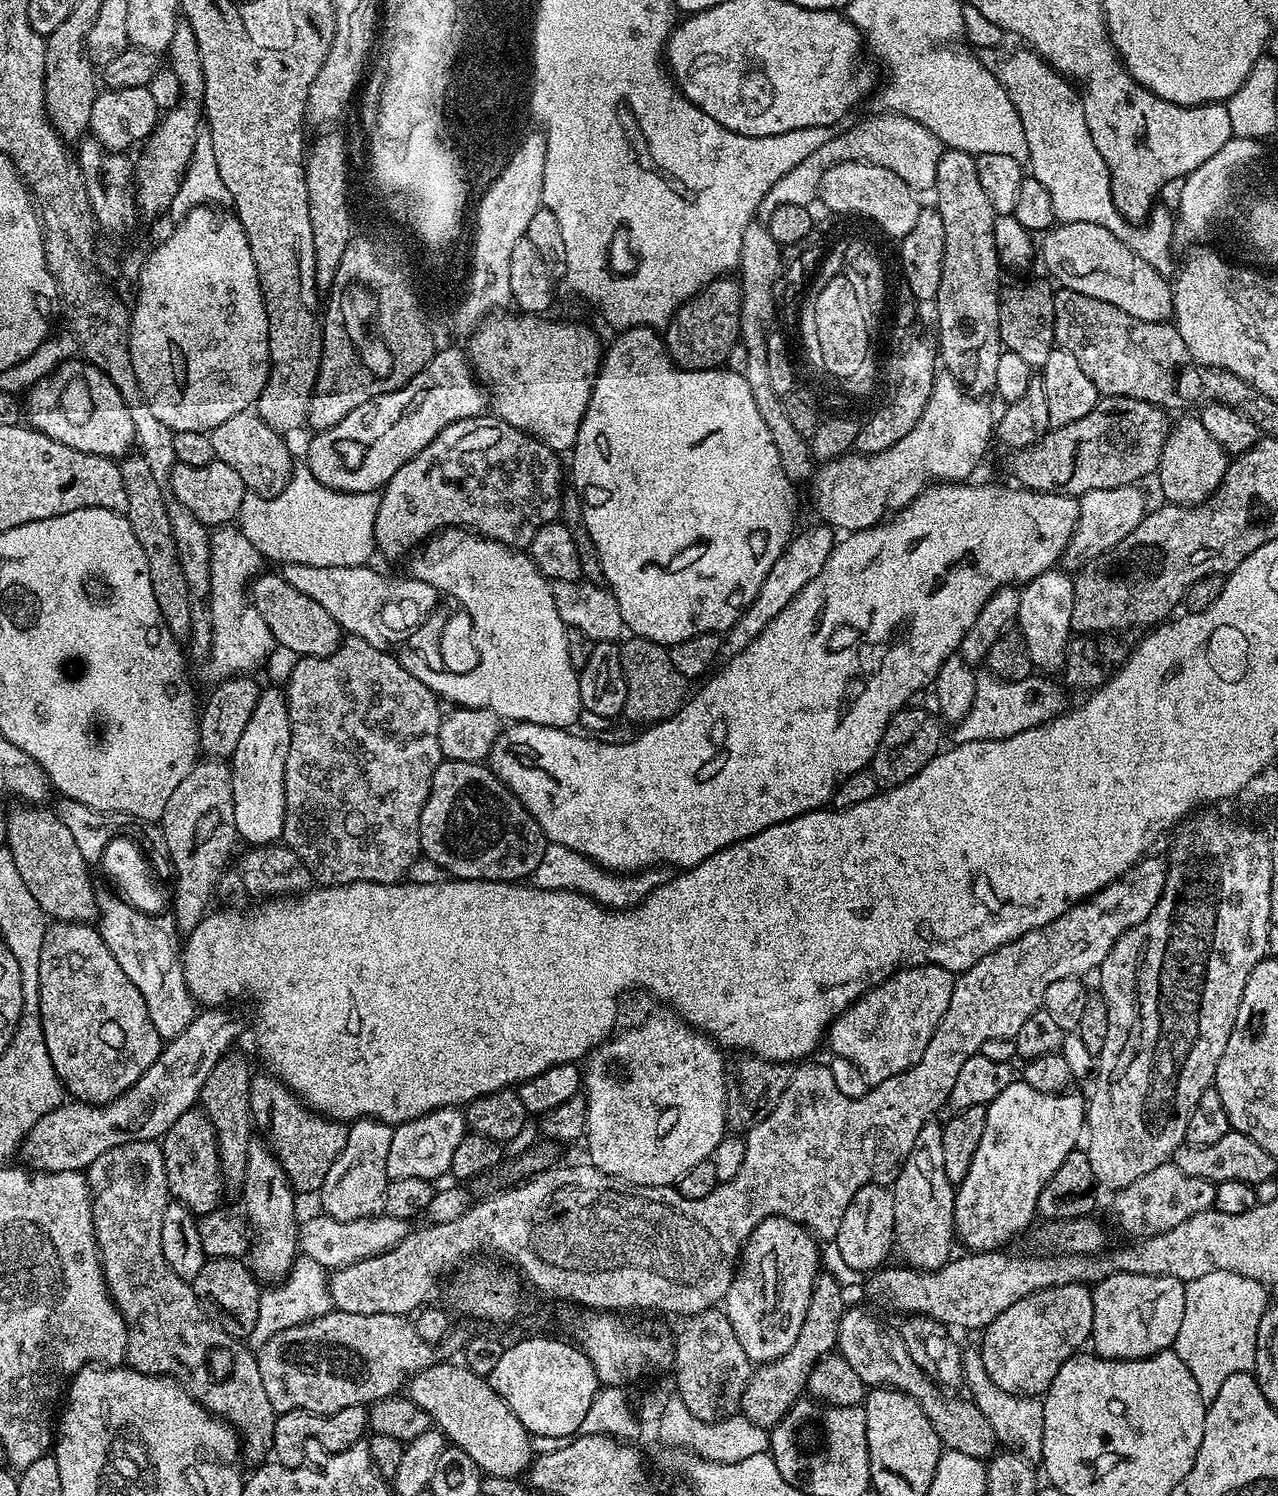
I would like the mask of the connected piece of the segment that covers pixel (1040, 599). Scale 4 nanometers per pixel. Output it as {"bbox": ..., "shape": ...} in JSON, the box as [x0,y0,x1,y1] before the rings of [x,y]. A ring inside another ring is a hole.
{"bbox":[1016,567,1074,674],"shape":[[[1059,567],[1038,574],[1020,588],[1016,624],[1029,652],[1033,669],[1044,674],[1059,673],[1064,667],[1068,642],[1073,639],[1072,611],[1074,610],[1073,577]]]}

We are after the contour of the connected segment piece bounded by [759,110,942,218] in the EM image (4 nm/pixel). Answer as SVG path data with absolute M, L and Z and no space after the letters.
M887 110L879 114L881 116L868 116L865 120L858 121L845 132L837 131L826 142L826 146L818 146L818 150L814 150L810 158L798 162L798 166L794 166L790 174L782 174L782 178L778 178L778 182L774 182L770 190L766 190L766 198L762 198L760 203L759 215L767 218L774 214L774 210L778 210L780 204L811 205L811 200L815 201L820 195L822 174L830 170L830 166L851 160L886 166L886 170L894 170L894 174L898 174L898 178L902 178L902 182L906 182L917 193L923 194L927 188L928 191L935 189L942 151L940 140L914 118L898 116Z

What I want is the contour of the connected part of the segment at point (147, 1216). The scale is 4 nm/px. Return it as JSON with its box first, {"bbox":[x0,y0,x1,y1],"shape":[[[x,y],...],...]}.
{"bbox":[86,1140,278,1466],"shape":[[[150,1140],[130,1141],[108,1149],[86,1169],[86,1179],[92,1192],[94,1234],[100,1251],[104,1284],[128,1327],[128,1345],[124,1351],[127,1367],[151,1376],[171,1376],[176,1383],[183,1384],[207,1412],[235,1428],[240,1437],[243,1459],[247,1463],[249,1460],[252,1466],[259,1465],[272,1447],[278,1413],[274,1406],[270,1406],[270,1397],[262,1386],[257,1353],[245,1341],[226,1334],[205,1314],[191,1283],[178,1278],[162,1254],[162,1214],[170,1203],[163,1147]]]}

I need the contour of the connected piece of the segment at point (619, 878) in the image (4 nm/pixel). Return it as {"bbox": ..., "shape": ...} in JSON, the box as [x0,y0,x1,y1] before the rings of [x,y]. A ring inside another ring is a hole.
{"bbox":[530,843,665,910],"shape":[[[549,843],[542,854],[542,862],[538,862],[538,870],[532,873],[530,880],[535,887],[545,888],[551,892],[554,890],[580,892],[583,896],[591,896],[605,908],[619,910],[635,905],[641,897],[651,893],[655,885],[664,883],[665,873],[660,872],[663,871],[644,870],[639,874],[613,874],[574,850],[564,848],[561,844]]]}

